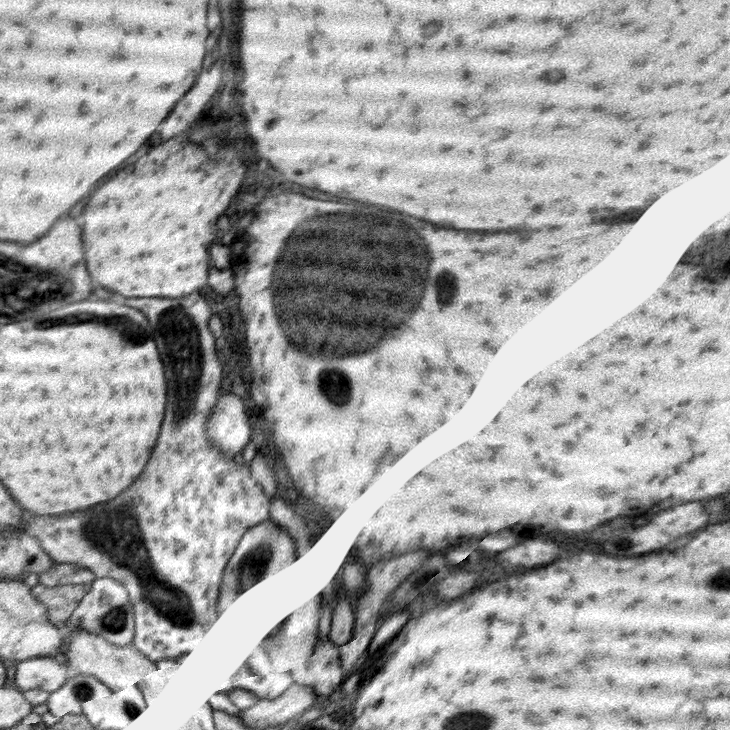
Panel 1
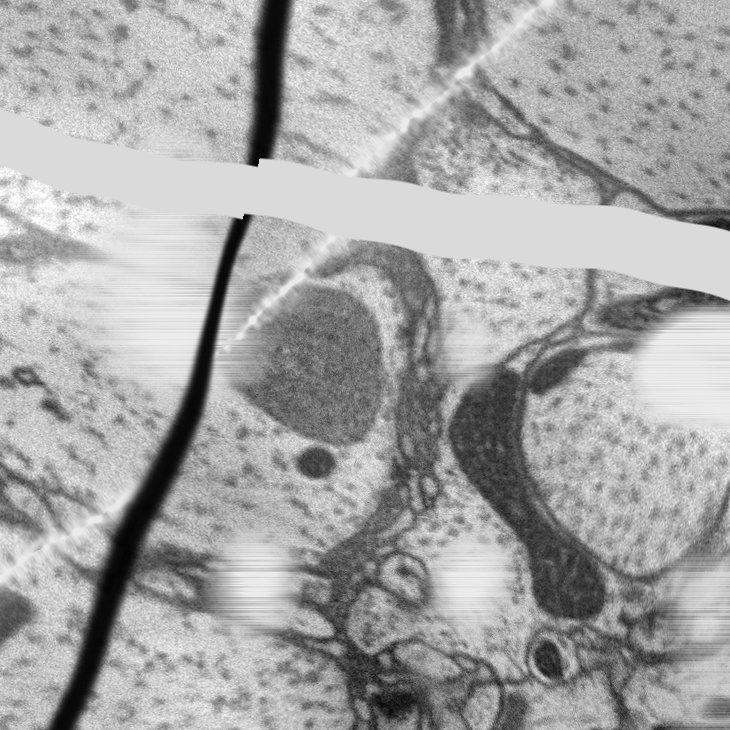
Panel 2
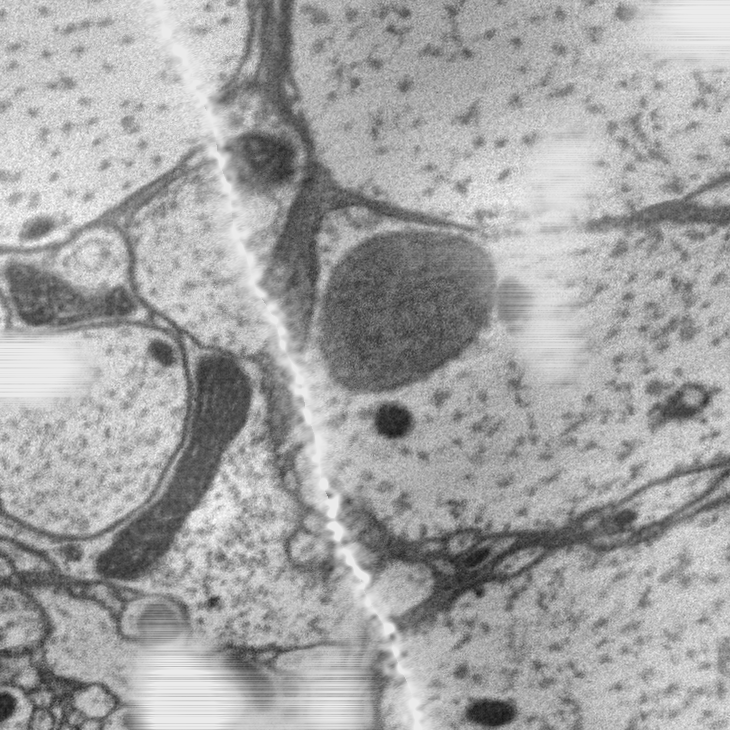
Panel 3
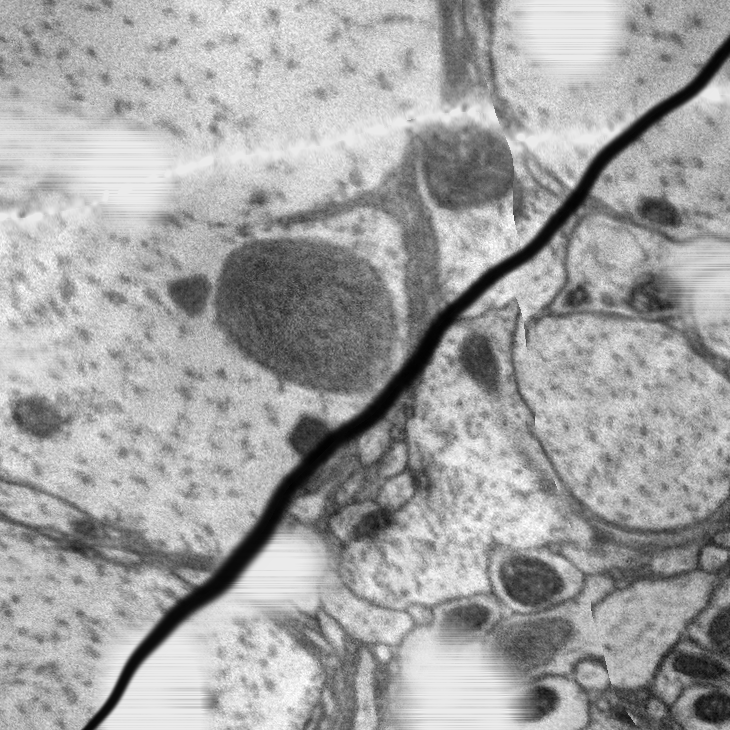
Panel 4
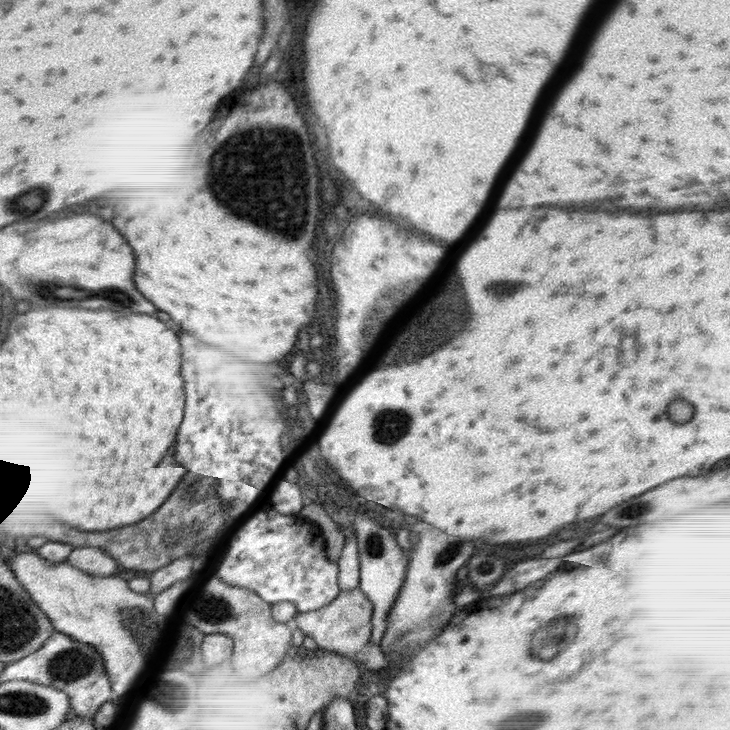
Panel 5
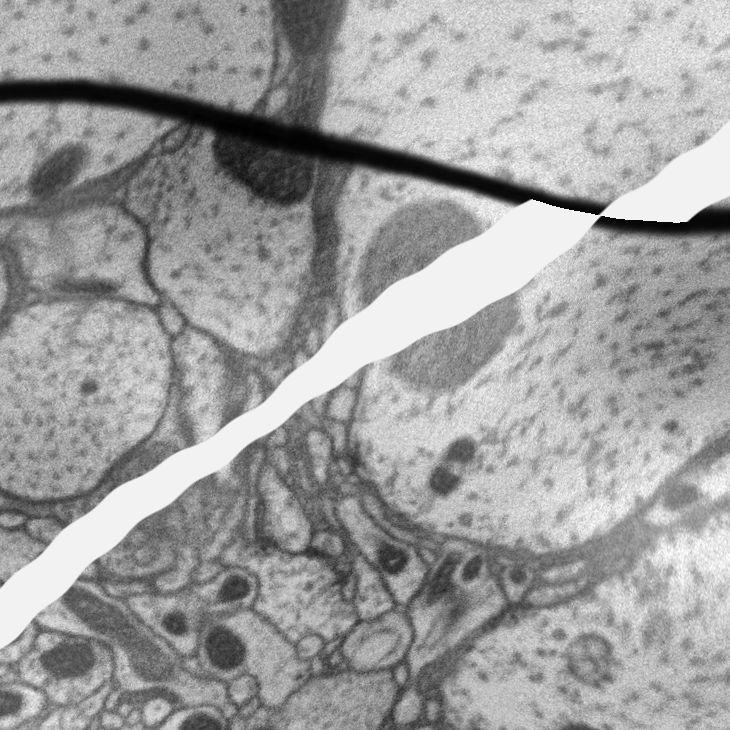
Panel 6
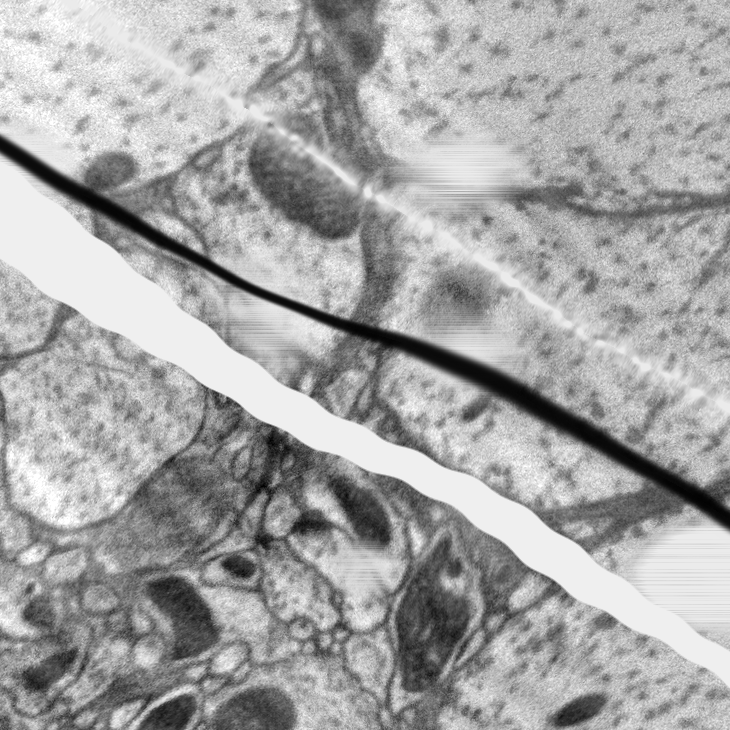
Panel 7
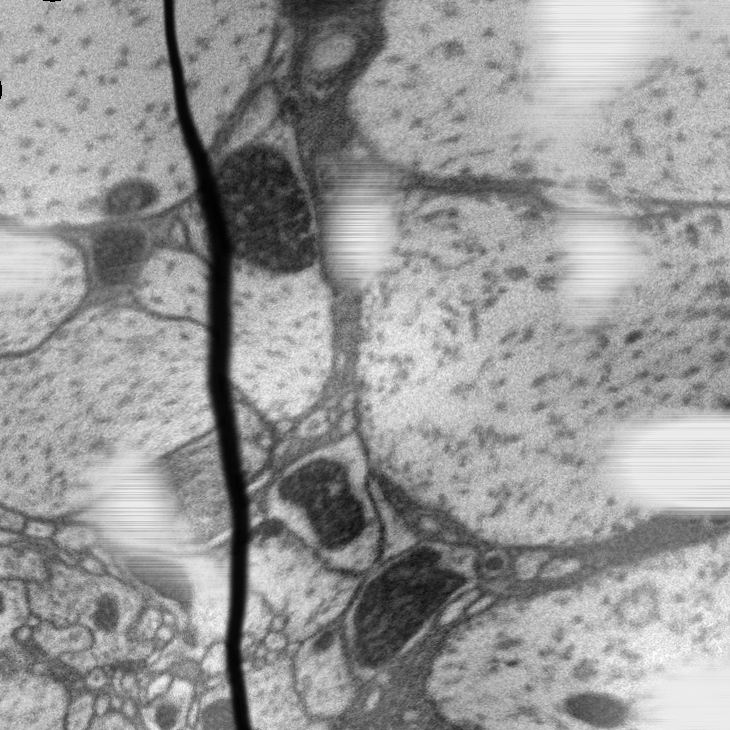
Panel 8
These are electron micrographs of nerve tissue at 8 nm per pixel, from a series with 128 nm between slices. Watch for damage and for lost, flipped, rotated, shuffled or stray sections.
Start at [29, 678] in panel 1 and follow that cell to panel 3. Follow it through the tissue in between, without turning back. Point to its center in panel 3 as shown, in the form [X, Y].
[95, 703]

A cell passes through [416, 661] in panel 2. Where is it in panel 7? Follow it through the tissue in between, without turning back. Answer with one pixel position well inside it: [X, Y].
[371, 662]

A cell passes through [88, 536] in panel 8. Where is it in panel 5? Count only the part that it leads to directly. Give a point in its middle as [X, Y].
[91, 560]

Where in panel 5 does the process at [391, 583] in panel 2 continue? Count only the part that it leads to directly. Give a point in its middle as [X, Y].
[286, 495]

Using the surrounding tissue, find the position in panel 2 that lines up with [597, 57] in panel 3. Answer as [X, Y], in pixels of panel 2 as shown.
[169, 44]

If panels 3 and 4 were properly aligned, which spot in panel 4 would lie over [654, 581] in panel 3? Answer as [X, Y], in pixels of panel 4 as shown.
[60, 587]

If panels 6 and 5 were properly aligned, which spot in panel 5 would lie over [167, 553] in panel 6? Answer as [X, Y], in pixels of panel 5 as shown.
[191, 538]

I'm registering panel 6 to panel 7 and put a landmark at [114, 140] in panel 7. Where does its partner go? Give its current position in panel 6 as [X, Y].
[90, 123]

